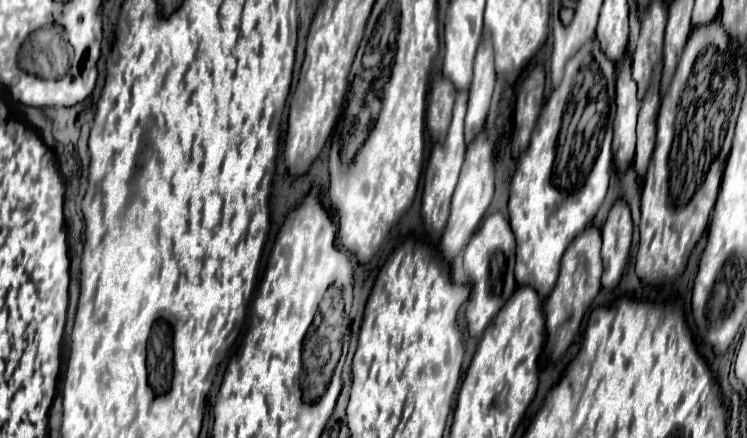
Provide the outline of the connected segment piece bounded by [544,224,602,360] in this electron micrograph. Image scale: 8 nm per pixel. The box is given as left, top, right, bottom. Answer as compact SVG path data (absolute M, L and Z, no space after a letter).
M590 224L590 226L586 226L586 232L580 232L574 238L574 244L570 244L570 248L566 248L566 256L562 256L558 284L554 286L554 292L550 292L550 296L546 298L546 304L544 304L546 332L548 332L546 350L552 356L552 360L560 358L568 350L568 346L572 344L574 336L580 330L584 310L588 308L588 304L600 290L600 274L602 274L600 244L602 244L602 238L600 238L598 226Z

